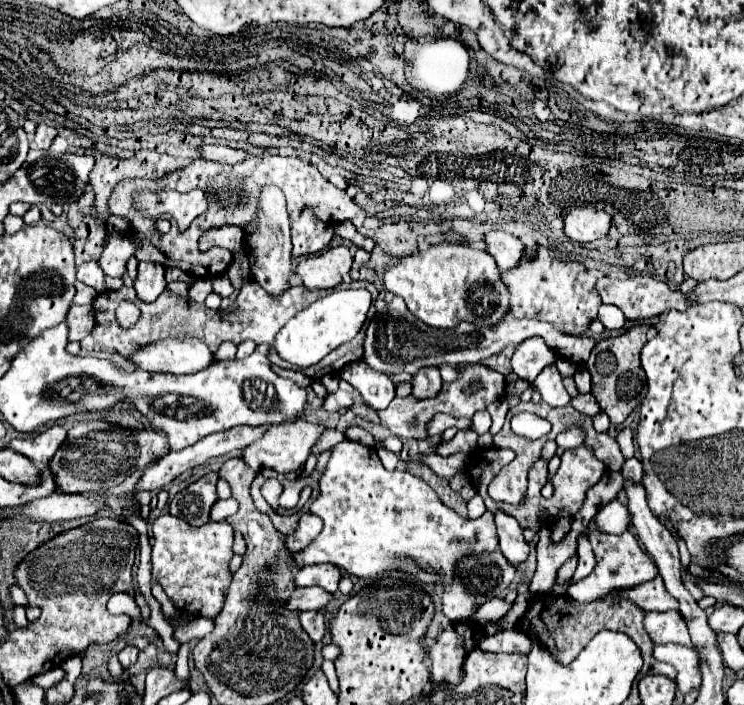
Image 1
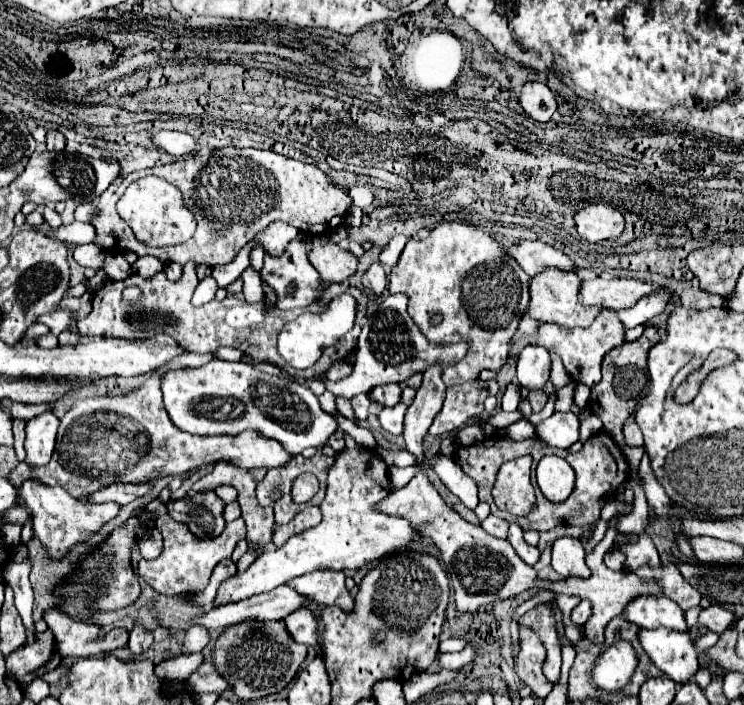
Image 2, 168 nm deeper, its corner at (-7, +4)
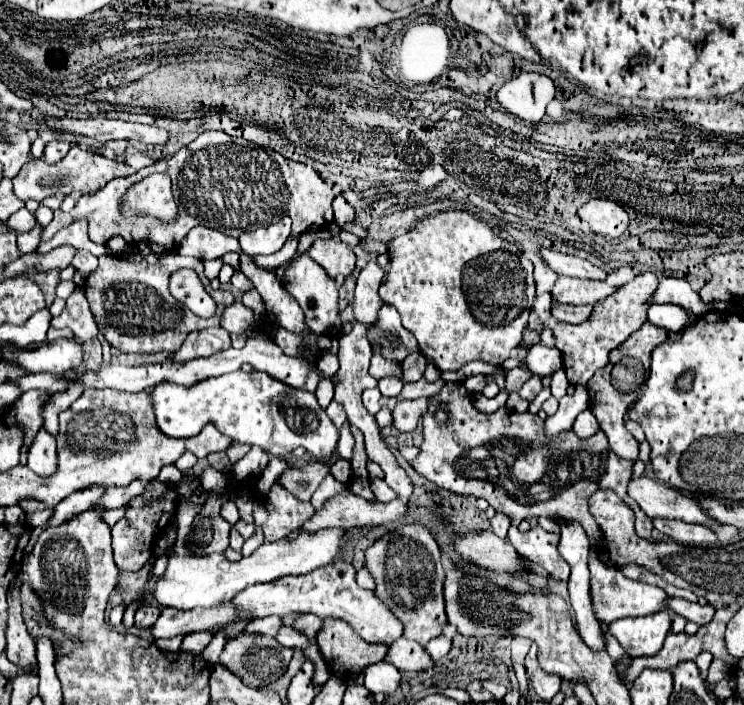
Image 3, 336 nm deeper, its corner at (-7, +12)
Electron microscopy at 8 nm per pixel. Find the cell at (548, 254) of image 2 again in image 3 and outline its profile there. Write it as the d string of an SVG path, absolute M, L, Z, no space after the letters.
M552 248L540 250L542 260L560 276L572 276L572 278L588 278L588 280L604 280L606 272L590 264L588 260L582 260L578 256L570 256L564 252L556 252Z

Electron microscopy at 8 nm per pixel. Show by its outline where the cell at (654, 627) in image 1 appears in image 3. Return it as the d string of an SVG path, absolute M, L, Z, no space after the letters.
M590 560L588 568L592 574L590 594L594 600L594 614L600 622L614 622L614 620L628 618L628 616L648 616L648 614L664 610L668 594L662 588L648 586L648 584L636 582L636 580L628 580L618 568L610 568L610 566L602 564L600 560Z

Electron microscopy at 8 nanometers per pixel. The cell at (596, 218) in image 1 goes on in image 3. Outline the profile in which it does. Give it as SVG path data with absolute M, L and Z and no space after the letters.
M596 198L596 200L590 200L584 206L580 206L578 216L580 216L580 220L590 224L592 232L604 234L610 238L622 236L624 230L628 228L626 210L620 204L616 204L612 200L604 200L604 198Z

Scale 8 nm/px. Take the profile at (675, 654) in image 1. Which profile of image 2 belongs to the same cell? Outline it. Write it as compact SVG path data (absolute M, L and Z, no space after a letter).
M640 628L638 640L654 666L676 684L684 684L694 678L700 664L688 632L672 632L670 628Z

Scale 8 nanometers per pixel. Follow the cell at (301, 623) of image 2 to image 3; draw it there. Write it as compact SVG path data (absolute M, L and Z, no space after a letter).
M266 616L266 618L256 618L252 620L244 632L260 632L260 634L266 634L266 636L278 636L282 628L282 618L280 616Z

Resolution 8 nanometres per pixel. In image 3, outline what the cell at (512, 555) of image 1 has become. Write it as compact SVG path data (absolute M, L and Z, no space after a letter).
M510 526L508 540L522 556L526 556L532 564L542 566L552 578L568 580L570 568L566 560L556 552L556 546L560 540L556 534L550 534L540 526L530 528L528 532L522 534L516 526Z

